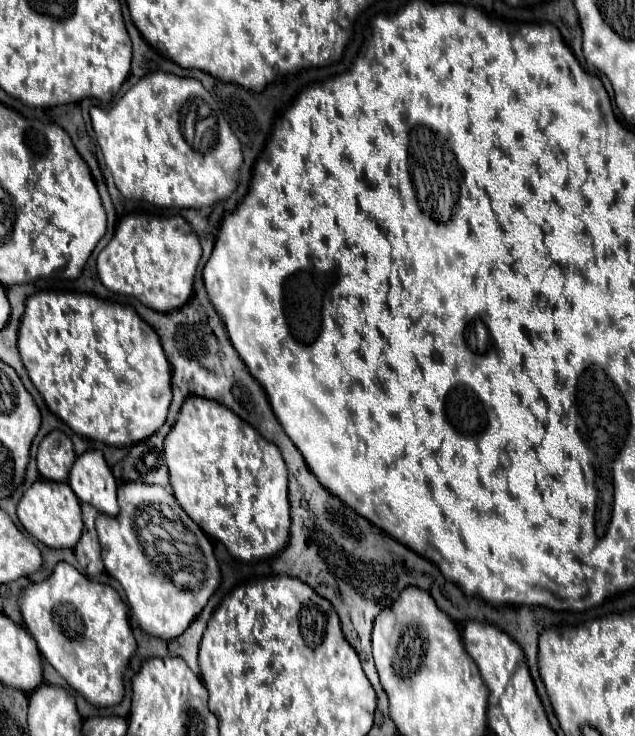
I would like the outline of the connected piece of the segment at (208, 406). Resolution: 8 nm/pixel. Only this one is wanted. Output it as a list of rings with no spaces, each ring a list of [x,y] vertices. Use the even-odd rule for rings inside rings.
[[[187,396],[177,422],[165,438],[163,452],[169,466],[173,496],[187,516],[211,538],[221,540],[229,554],[245,562],[269,558],[281,552],[289,538],[287,468],[279,450],[267,442],[253,426],[243,422],[227,406],[201,396]]]

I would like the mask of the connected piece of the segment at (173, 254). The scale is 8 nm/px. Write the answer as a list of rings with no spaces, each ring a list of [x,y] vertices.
[[[123,216],[111,242],[97,258],[97,272],[103,286],[111,292],[135,296],[157,312],[171,312],[189,300],[195,268],[201,258],[201,244],[193,228],[181,218],[159,216]]]

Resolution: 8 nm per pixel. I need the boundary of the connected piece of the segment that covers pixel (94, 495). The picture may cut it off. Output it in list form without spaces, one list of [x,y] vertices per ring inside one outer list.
[[[87,450],[77,456],[67,482],[81,502],[95,506],[103,514],[115,516],[119,512],[117,482],[99,450]]]

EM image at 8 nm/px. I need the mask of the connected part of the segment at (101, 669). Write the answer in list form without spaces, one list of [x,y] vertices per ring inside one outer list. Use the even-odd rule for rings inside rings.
[[[59,562],[49,578],[43,582],[33,582],[21,592],[19,610],[25,628],[35,638],[43,658],[77,694],[81,694],[93,706],[115,706],[123,700],[123,670],[129,664],[129,658],[133,656],[137,644],[129,626],[127,606],[111,586],[93,582],[71,564]]]

